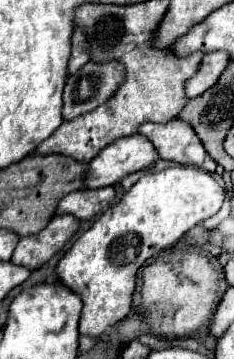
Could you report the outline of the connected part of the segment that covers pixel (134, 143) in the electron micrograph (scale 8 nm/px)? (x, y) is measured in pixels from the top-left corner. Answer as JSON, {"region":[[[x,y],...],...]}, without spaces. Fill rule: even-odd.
{"region":[[[135,133],[117,139],[89,163],[87,185],[91,189],[115,185],[135,171],[145,171],[153,167],[155,161],[159,161],[159,153],[143,135]]]}

